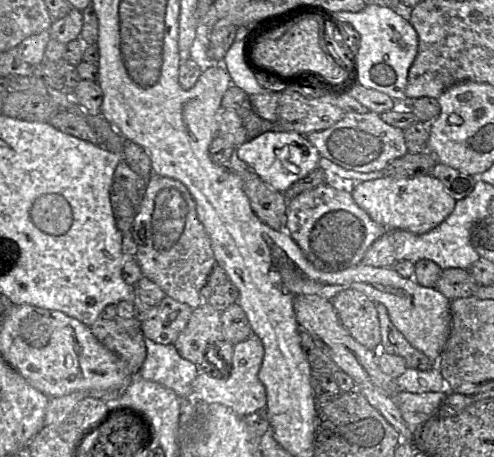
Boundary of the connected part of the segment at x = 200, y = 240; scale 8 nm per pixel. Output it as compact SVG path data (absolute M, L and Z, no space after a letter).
M152 174L130 233L137 245L133 258L143 276L156 283L166 296L192 309L200 306L203 303L201 289L216 260L211 240L197 216L195 201L187 187L179 180Z

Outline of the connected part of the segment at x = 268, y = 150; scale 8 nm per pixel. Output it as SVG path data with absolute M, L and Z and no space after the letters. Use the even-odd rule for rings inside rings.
M274 128L253 139L247 139L235 149L235 155L267 185L282 193L293 183L317 168L321 158L317 148L308 141L306 135L280 128ZM284 160L288 160L297 166L298 172L292 173L287 170L283 165Z

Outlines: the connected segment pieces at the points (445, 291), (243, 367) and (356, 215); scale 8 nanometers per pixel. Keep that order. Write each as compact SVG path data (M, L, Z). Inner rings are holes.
M460 268L442 270L436 283L436 289L449 300L473 296L478 286L469 270Z
M251 335L248 339L233 345L233 356L229 372L226 376L210 376L200 372L192 383L191 399L199 404L221 404L231 409L240 417L263 410L266 407L267 396L264 385L258 379L258 373L264 357L264 347L261 339Z
M328 181L313 189L300 193L299 195L295 196L291 200L288 200L287 202L285 231L290 235L290 237L298 245L302 254L309 261L309 263L318 271L325 272L325 273L339 272L347 268L353 267L355 265L358 265L362 261L362 258L364 257L369 247L378 238L380 238L387 230L384 226L372 220L371 217L356 204L350 191L350 187L352 184L345 184L345 186L343 186L342 184L343 183L338 183L336 181Z

